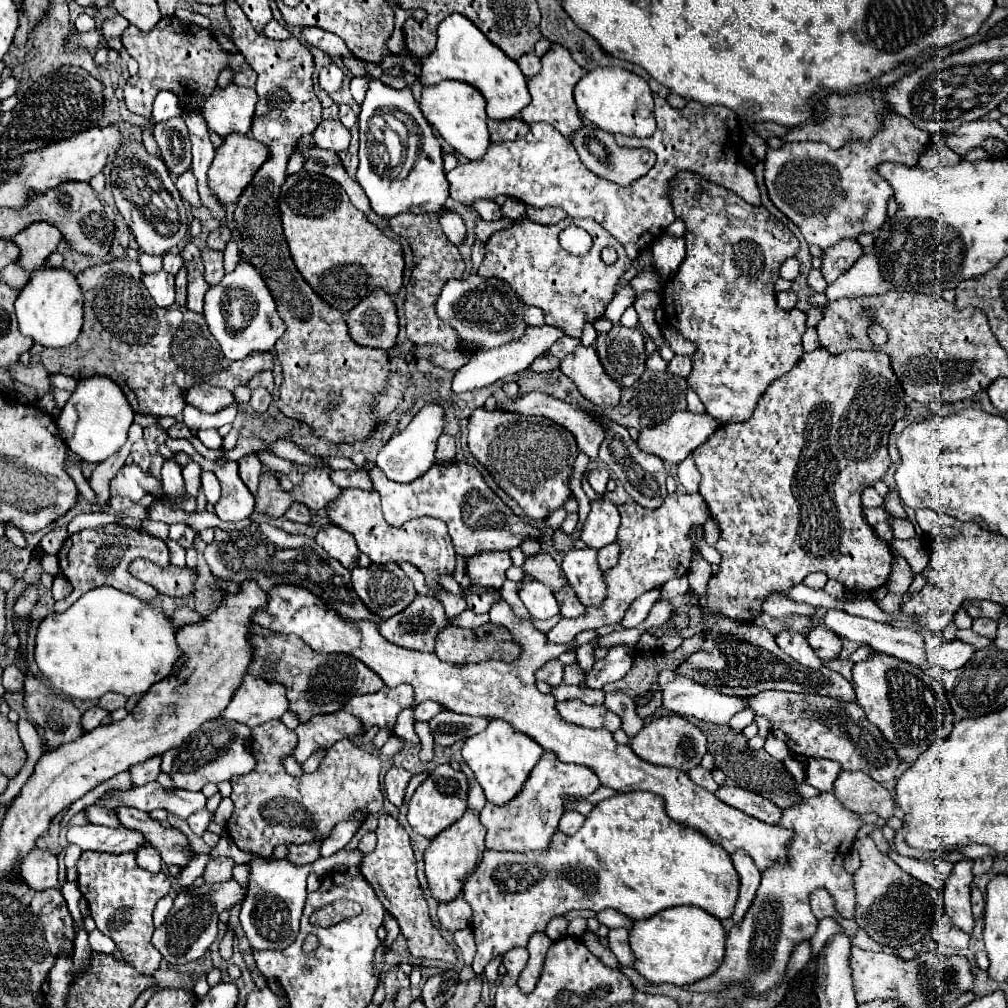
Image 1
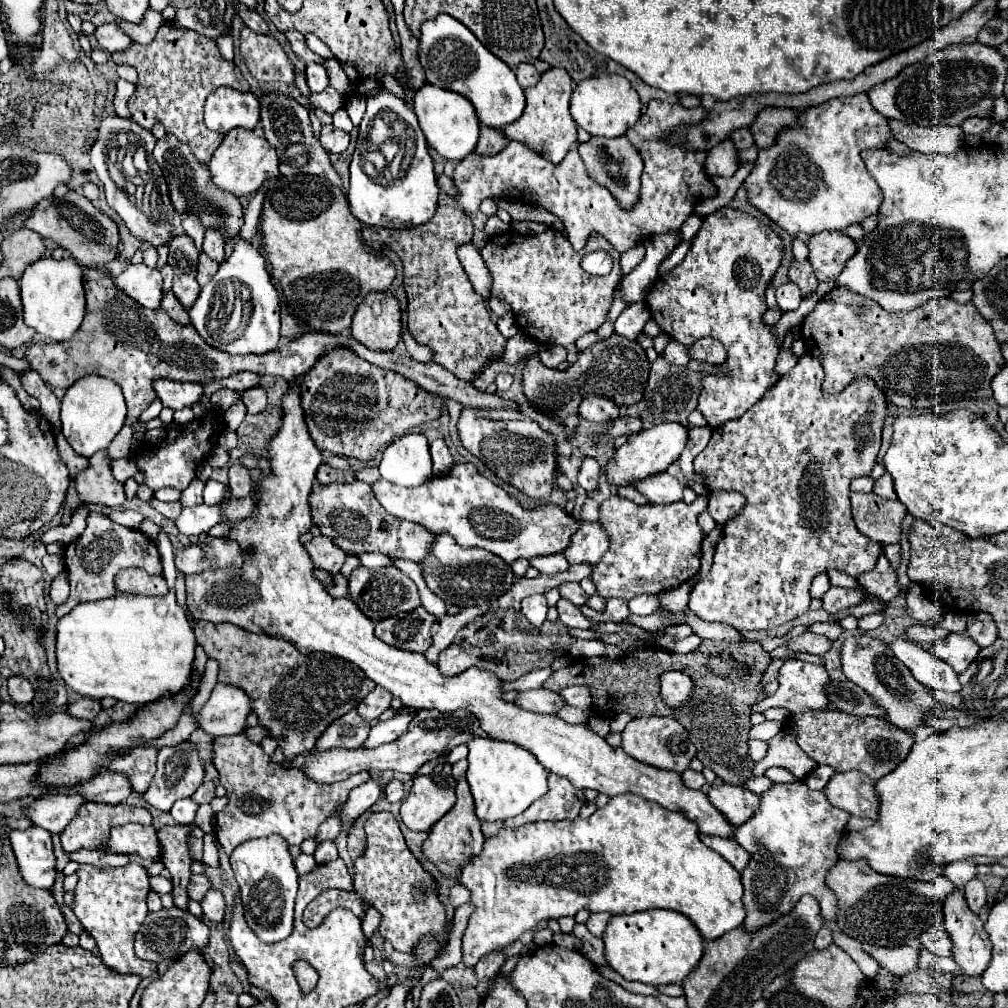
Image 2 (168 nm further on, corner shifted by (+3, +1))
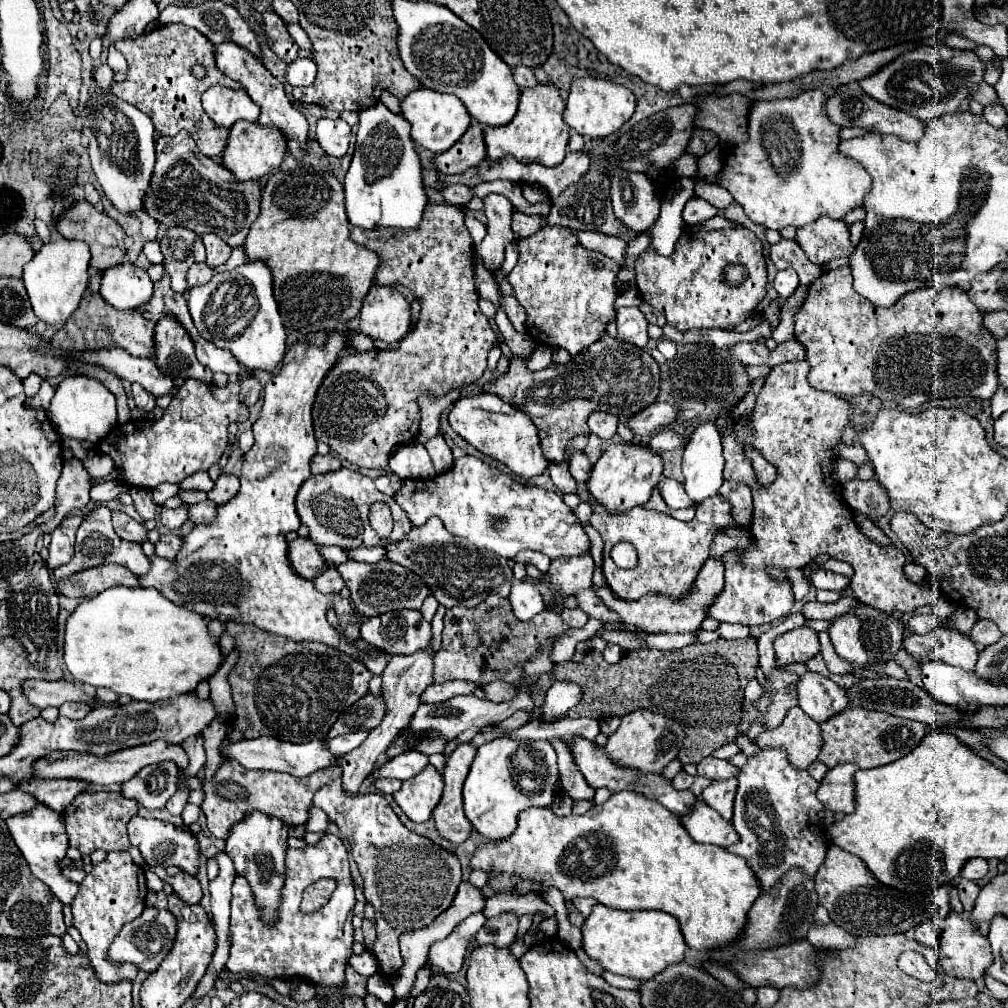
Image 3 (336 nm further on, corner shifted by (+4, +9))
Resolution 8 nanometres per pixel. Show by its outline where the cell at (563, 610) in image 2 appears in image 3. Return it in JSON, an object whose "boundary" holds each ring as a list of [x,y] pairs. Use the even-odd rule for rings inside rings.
{"boundary":[[[565,608],[561,612],[561,618],[563,618],[563,622],[567,622],[569,628],[583,628],[587,624],[587,620],[589,620],[589,616],[581,608],[575,608],[575,610]]]}

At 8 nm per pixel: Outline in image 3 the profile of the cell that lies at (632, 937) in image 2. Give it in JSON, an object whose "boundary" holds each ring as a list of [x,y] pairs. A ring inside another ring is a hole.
{"boundary":[[[595,904],[595,910],[585,918],[581,926],[581,948],[587,956],[613,974],[629,976],[635,980],[647,980],[663,972],[669,964],[681,962],[687,950],[685,940],[679,930],[679,922],[665,912],[641,910],[625,912],[613,910],[603,904]]]}

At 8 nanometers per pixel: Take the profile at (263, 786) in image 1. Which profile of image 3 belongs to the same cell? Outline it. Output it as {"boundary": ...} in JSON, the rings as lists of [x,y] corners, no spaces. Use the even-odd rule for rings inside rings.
{"boundary":[[[225,760],[225,764],[213,774],[211,780],[203,780],[203,804],[201,810],[207,816],[207,828],[215,838],[227,838],[231,826],[237,820],[243,820],[245,814],[253,810],[261,810],[265,814],[277,816],[287,826],[299,826],[307,822],[307,812],[313,802],[313,794],[325,786],[335,776],[341,776],[339,766],[329,766],[323,770],[317,770],[315,774],[309,774],[305,778],[295,778],[289,774],[279,772],[259,772],[259,770],[245,770],[235,760]]]}

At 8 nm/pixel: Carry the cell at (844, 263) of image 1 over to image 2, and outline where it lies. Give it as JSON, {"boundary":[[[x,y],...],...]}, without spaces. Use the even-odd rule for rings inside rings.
{"boundary":[[[820,232],[808,242],[810,264],[818,280],[834,280],[844,264],[856,254],[856,242],[842,232]]]}

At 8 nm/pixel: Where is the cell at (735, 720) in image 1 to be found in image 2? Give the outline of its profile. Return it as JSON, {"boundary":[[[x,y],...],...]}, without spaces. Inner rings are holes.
{"boundary":[[[798,658],[786,660],[778,676],[780,688],[772,698],[766,698],[752,706],[752,712],[766,712],[768,708],[784,708],[788,712],[822,710],[828,704],[824,684],[828,674],[824,666],[814,666]]]}

